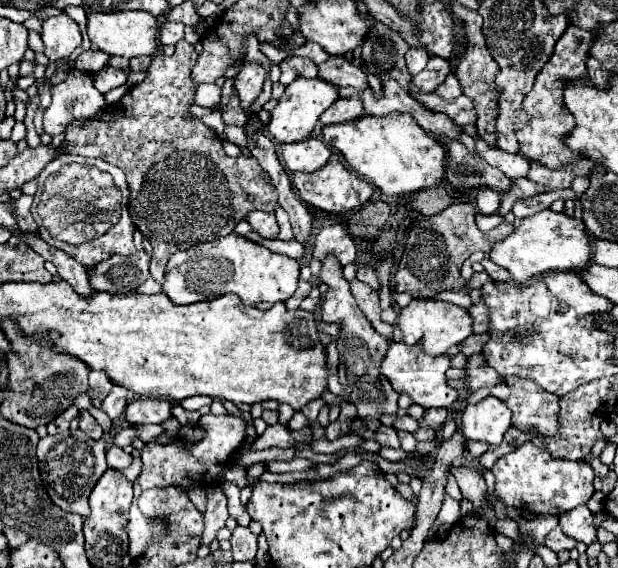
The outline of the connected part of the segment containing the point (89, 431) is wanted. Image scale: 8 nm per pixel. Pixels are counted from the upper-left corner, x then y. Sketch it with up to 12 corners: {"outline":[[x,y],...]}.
{"outline":[[82,413],[80,429],[92,437],[100,439],[102,427],[90,413]]}

